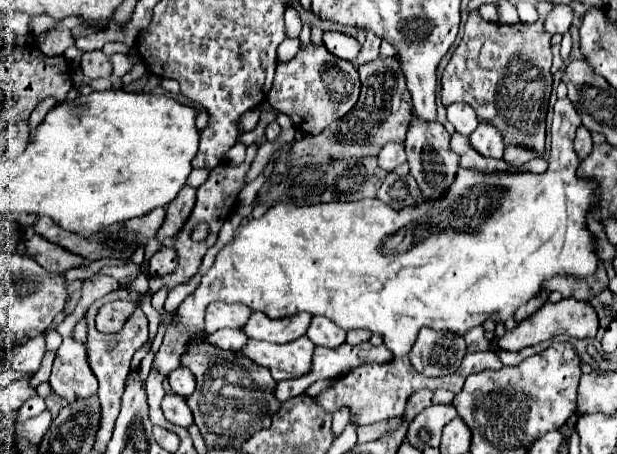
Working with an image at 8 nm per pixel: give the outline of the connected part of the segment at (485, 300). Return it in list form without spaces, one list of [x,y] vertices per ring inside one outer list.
[[[563,97],[555,103],[553,107],[555,115],[555,135],[553,135],[553,147],[551,147],[551,157],[549,157],[549,169],[543,175],[537,173],[511,173],[511,175],[475,175],[475,171],[467,171],[467,169],[459,169],[459,175],[455,177],[455,183],[451,185],[451,191],[437,201],[423,201],[419,207],[407,207],[405,211],[393,211],[391,207],[387,207],[385,203],[381,203],[379,199],[361,199],[361,201],[343,201],[343,203],[317,203],[317,205],[291,205],[291,203],[277,203],[273,205],[263,217],[259,219],[251,219],[249,223],[241,225],[237,229],[237,235],[217,253],[211,269],[207,273],[203,273],[199,287],[193,291],[193,295],[185,297],[183,303],[175,309],[171,323],[167,327],[167,333],[163,337],[161,349],[155,355],[155,365],[159,367],[159,371],[163,371],[163,375],[167,375],[169,371],[173,371],[175,367],[179,367],[179,359],[181,355],[189,349],[189,345],[193,341],[197,341],[199,337],[203,337],[203,311],[209,303],[213,301],[225,301],[225,303],[245,303],[249,309],[253,311],[261,311],[265,313],[269,319],[283,319],[301,311],[307,311],[311,315],[325,315],[331,321],[335,321],[339,327],[343,329],[369,329],[373,333],[381,333],[385,339],[385,345],[391,349],[391,353],[395,357],[399,355],[407,355],[409,349],[413,347],[419,329],[431,327],[431,329],[447,329],[447,331],[455,331],[459,335],[463,335],[467,329],[473,329],[477,325],[481,325],[485,319],[493,317],[495,321],[507,321],[513,311],[527,303],[531,297],[535,297],[541,289],[543,289],[543,281],[559,275],[559,273],[567,273],[567,275],[575,275],[575,277],[587,277],[591,273],[595,273],[599,259],[593,251],[593,235],[587,229],[587,211],[595,205],[595,183],[591,181],[581,181],[575,177],[575,169],[579,165],[579,157],[573,151],[573,137],[575,131],[581,125],[581,117],[575,111],[573,103],[569,101],[569,97]]]

